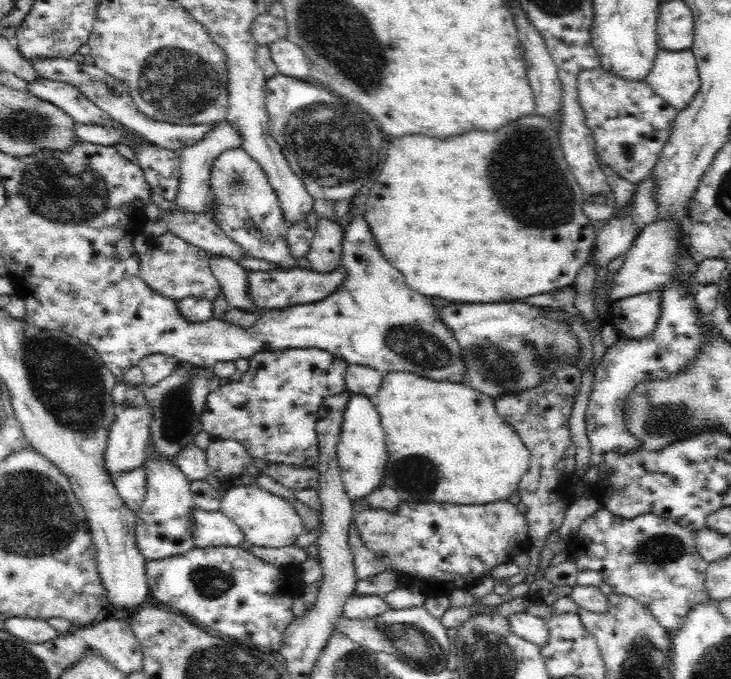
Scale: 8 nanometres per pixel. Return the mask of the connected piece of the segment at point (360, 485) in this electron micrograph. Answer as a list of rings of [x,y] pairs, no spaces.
[[[350,394],[340,424],[340,436],[336,442],[336,459],[345,491],[353,501],[364,498],[382,485],[384,466],[388,460],[385,434],[376,405],[364,394]]]

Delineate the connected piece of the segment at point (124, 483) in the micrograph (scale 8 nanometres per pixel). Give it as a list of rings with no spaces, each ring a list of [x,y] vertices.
[[[138,466],[138,468],[132,468],[128,472],[116,472],[113,483],[123,501],[136,512],[147,491],[145,468]]]

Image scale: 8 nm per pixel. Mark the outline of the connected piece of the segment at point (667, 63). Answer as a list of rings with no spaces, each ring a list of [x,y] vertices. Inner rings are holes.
[[[691,49],[670,52],[659,50],[645,82],[678,112],[692,102],[700,90],[697,60]]]

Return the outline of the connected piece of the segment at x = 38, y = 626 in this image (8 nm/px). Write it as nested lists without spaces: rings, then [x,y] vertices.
[[[7,617],[4,620],[4,630],[29,643],[44,643],[58,637],[60,634],[48,621],[30,617]]]

